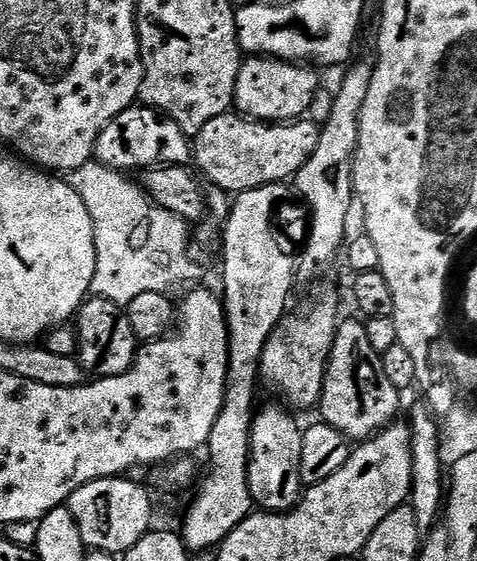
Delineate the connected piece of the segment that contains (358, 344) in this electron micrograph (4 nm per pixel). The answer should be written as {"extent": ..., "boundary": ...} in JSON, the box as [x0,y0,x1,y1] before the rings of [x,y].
{"extent":[318,323,402,441],"boundary":[[[364,323],[339,324],[328,370],[324,372],[324,388],[318,404],[319,418],[342,432],[349,441],[371,439],[381,428],[397,418],[402,392],[390,385],[390,377],[382,369],[381,352],[370,345]]]}

